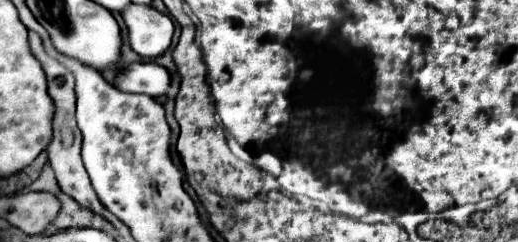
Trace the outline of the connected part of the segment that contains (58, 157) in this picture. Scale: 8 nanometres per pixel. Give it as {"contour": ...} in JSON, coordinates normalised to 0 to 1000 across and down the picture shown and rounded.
{"contour":[[[56,128],[56,186],[60,186],[60,211],[64,227],[75,244],[87,310],[91,310],[91,376],[95,376],[95,401],[102,409],[106,426],[106,483],[102,483],[102,574],[95,591],[95,674],[106,707],[106,731],[114,748],[114,773],[122,798],[129,798],[133,814],[141,814],[153,847],[191,880],[195,897],[203,897],[207,913],[214,913],[214,880],[207,872],[203,847],[191,839],[180,773],[176,773],[176,748],[172,748],[172,723],[160,690],[160,665],[156,665],[156,541],[145,508],[145,376],[141,376],[141,310],[118,269],[118,260],[106,260],[106,244],[98,244],[87,211],[83,211],[83,186],[79,186],[79,161],[75,145],[68,145],[64,128]]]}

